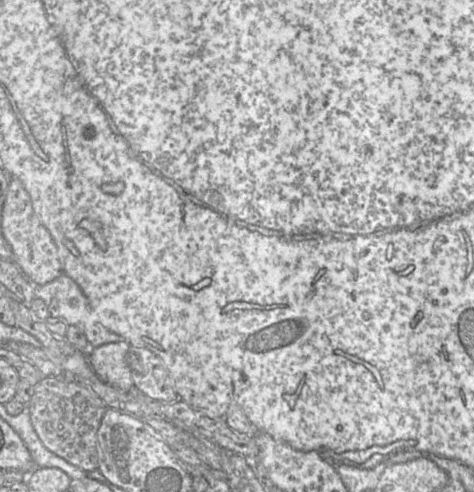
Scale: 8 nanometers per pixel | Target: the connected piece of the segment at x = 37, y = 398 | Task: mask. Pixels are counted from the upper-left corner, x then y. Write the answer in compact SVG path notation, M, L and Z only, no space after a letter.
M45 376L34 386L28 406L33 428L48 450L85 471L98 468L97 432L107 406L93 391L76 383Z

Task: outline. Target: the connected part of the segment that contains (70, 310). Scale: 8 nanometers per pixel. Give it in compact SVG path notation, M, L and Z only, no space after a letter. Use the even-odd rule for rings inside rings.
M65 274L45 285L34 285L34 296L44 301L51 316L83 331L89 348L125 340L103 325L81 287ZM53 298L58 299L58 307L51 307Z

